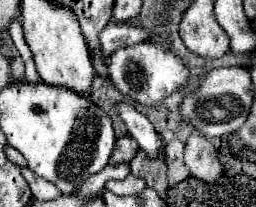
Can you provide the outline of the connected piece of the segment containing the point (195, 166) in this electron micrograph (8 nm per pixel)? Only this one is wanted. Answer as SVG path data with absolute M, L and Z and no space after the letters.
M201 134L189 136L185 148L185 164L189 166L195 178L207 184L217 184L225 172L219 162L217 148L215 146L211 148L211 142Z

